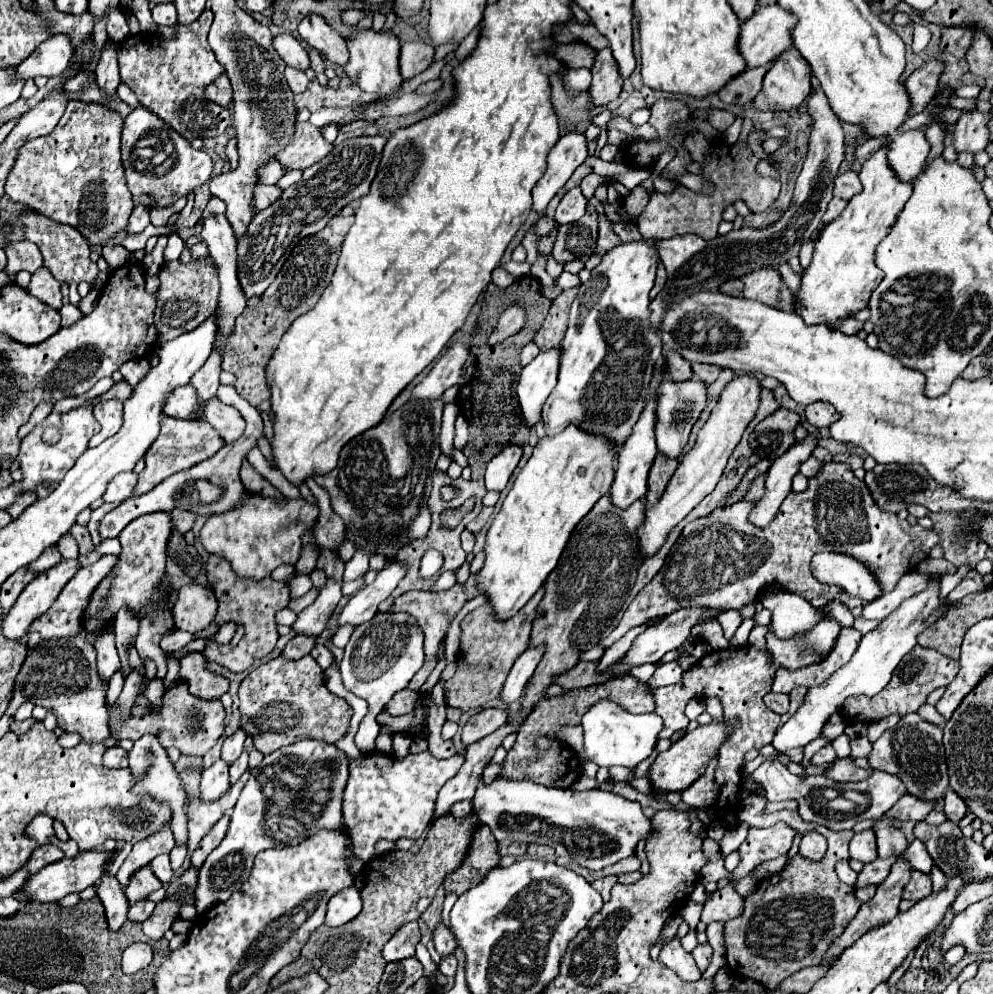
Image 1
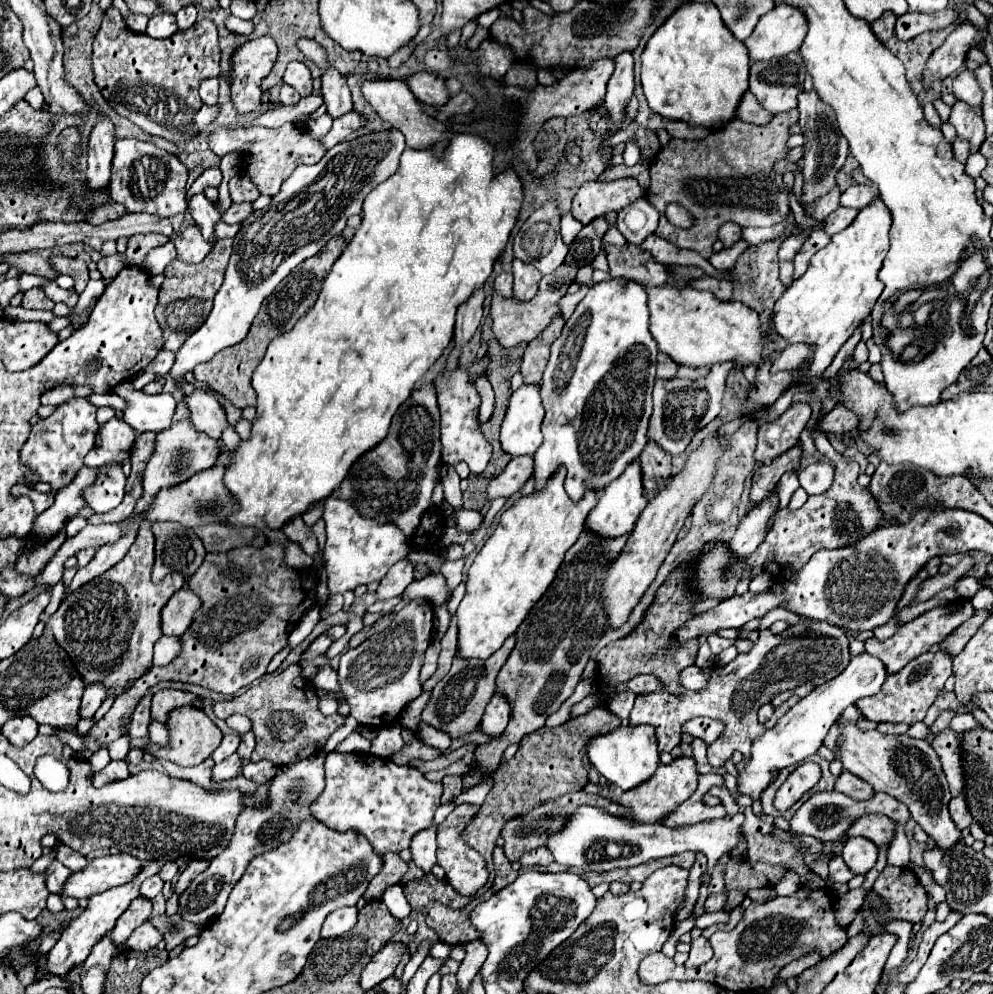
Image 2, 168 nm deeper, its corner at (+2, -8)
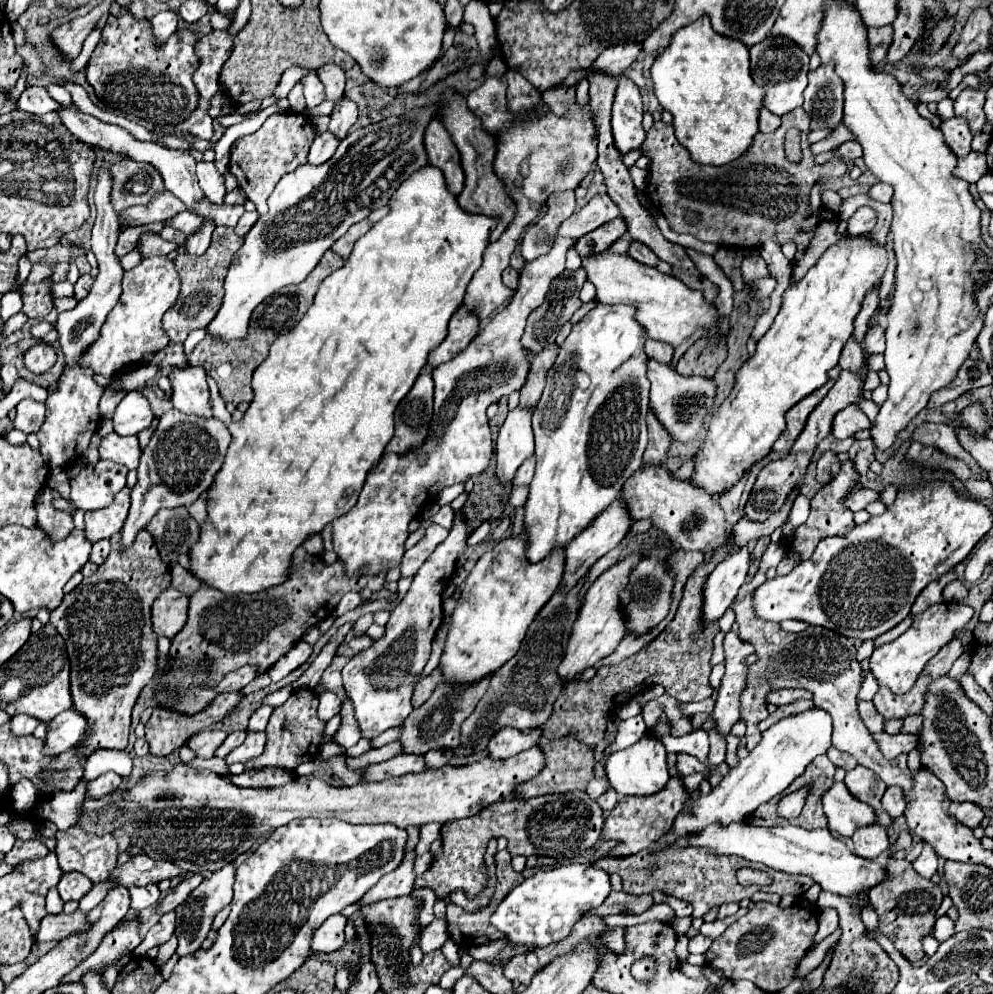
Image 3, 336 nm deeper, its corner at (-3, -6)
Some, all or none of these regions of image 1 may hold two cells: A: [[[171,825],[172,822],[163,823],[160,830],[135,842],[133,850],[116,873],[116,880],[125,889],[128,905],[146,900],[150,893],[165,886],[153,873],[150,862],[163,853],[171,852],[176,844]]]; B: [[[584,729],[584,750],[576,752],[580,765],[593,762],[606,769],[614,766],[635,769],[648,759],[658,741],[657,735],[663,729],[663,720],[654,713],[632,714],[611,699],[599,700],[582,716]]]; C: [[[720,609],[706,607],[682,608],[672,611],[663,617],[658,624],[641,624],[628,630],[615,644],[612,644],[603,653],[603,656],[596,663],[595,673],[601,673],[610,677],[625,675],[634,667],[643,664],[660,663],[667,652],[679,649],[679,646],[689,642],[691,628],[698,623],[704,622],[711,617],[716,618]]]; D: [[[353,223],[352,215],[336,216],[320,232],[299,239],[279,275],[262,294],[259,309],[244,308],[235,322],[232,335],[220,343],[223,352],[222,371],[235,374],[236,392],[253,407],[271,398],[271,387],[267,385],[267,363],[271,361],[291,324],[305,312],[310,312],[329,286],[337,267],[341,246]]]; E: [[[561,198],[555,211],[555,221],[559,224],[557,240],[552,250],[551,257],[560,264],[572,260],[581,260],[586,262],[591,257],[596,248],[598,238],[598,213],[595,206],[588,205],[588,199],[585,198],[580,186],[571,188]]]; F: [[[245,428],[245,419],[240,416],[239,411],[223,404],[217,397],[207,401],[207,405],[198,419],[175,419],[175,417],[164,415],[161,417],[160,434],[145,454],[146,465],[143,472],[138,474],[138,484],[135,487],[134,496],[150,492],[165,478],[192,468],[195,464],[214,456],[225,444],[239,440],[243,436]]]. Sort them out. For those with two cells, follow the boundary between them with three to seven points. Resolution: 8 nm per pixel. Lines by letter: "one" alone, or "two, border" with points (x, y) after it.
A: two, border (149, 864), (141, 866), (129, 878), (125, 888)
B: one
C: two, border (648, 625), (632, 641), (627, 651), (619, 659), (599, 672)
D: one
E: two, border (587, 204), (584, 213), (578, 219), (559, 225)
F: two, border (202, 415), (214, 429), (225, 443)

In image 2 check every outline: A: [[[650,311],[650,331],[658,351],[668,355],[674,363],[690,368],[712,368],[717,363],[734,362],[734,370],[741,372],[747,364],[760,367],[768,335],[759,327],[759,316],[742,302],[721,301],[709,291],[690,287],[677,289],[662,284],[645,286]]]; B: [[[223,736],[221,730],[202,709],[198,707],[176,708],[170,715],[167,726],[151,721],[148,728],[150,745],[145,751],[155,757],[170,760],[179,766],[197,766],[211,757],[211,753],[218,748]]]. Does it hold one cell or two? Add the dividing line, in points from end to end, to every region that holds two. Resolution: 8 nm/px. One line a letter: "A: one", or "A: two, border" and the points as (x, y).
A: one
B: two, border (167, 726), (169, 746), (161, 747), (152, 742), (150, 743)

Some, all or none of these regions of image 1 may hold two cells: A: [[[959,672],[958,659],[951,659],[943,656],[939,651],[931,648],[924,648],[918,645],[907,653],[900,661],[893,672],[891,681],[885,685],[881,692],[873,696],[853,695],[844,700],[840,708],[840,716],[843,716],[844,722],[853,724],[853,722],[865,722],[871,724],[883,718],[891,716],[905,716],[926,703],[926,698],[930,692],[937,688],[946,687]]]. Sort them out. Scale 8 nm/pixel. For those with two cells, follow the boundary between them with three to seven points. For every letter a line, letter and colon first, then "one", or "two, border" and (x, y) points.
A: one

